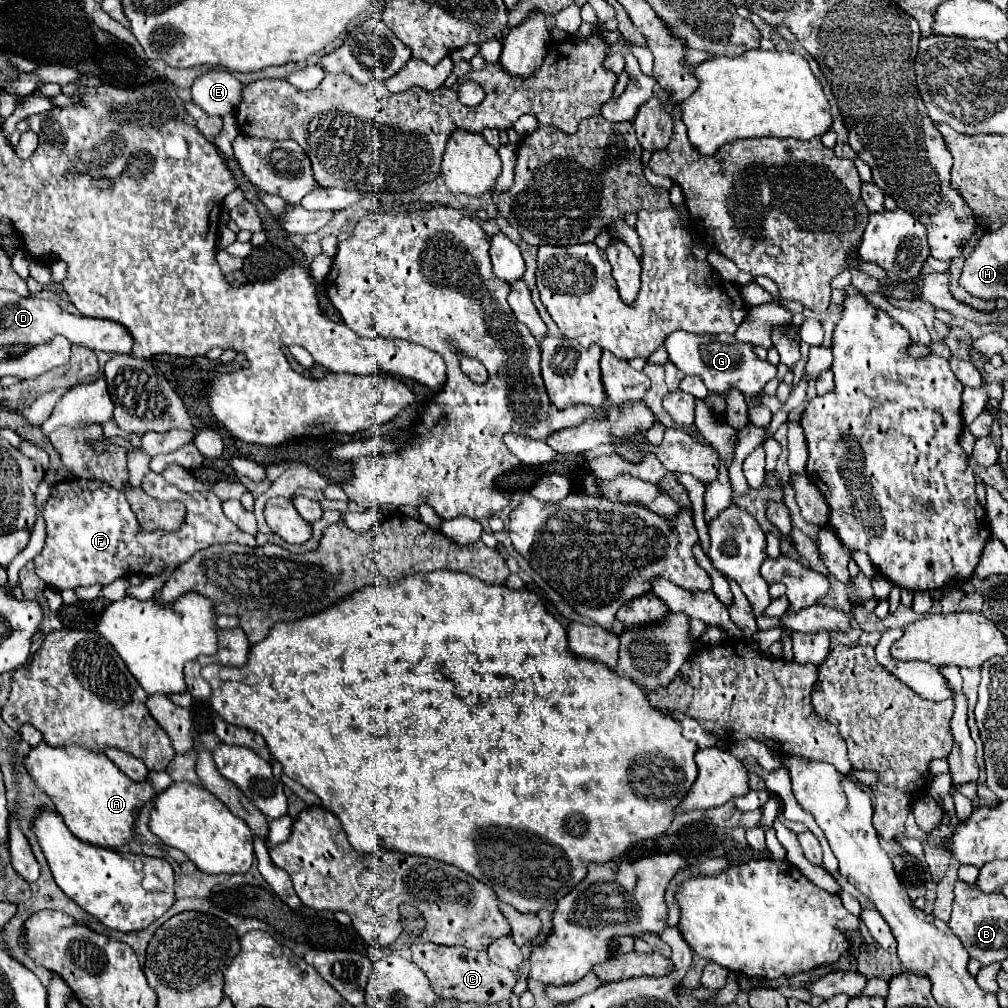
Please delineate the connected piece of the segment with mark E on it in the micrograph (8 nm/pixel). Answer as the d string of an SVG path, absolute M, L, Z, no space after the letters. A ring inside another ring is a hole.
M208 70L190 88L192 102L208 116L234 114L242 102L244 84L226 70Z

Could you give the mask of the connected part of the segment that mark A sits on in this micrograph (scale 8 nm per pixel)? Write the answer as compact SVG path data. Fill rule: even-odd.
M40 744L28 752L26 768L36 784L52 798L56 812L64 818L70 832L78 840L102 848L118 848L138 838L138 812L158 794L158 790L166 790L172 784L172 778L166 772L148 772L150 776L146 776L146 780L136 782L120 772L104 754L76 744L58 748Z

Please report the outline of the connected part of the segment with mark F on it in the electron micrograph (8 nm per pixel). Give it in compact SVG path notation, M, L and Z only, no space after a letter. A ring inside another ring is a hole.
M148 472L142 480L142 490L162 500L180 500L186 506L184 524L174 532L144 530L136 520L126 496L98 480L64 480L52 486L50 498L44 504L42 518L46 526L46 544L34 558L36 574L54 590L110 584L116 578L140 574L158 576L162 566L186 562L198 550L212 544L238 542L256 546L254 536L242 532L222 512L222 500L212 492L182 492L168 484L160 474Z

